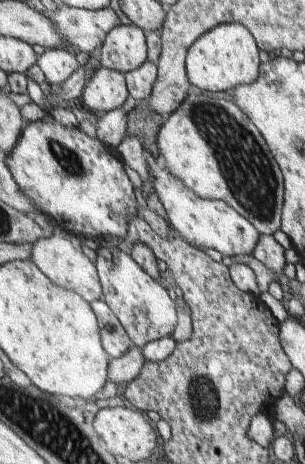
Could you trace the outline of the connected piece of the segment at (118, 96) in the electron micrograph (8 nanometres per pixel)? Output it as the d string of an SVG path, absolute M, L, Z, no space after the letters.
M102 66L87 80L83 103L89 113L101 114L122 107L128 95L125 73Z

